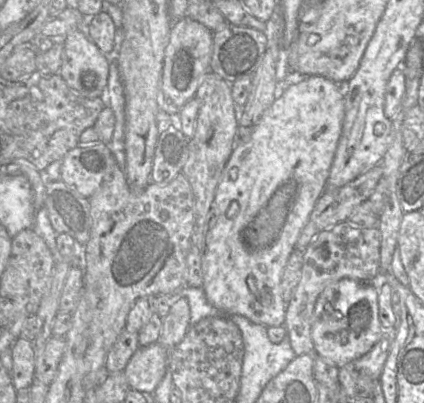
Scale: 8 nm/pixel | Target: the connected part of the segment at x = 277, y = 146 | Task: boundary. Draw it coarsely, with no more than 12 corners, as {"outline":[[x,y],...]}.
{"outline":[[346,83],[285,85],[234,146],[201,264],[214,307],[284,326]]}

